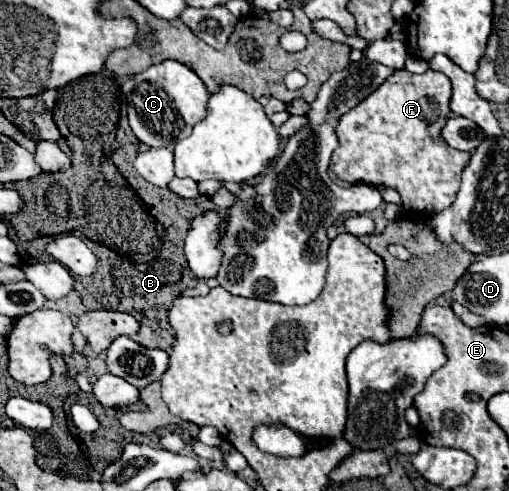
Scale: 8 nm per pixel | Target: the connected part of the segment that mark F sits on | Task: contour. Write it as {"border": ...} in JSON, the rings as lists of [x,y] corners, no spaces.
{"border":[[[407,69],[395,71],[363,103],[359,103],[355,109],[351,109],[339,119],[337,127],[339,147],[333,151],[329,167],[337,173],[337,177],[351,183],[387,185],[397,189],[405,211],[419,215],[421,213],[433,215],[447,209],[451,201],[455,201],[455,193],[459,191],[459,177],[461,171],[467,167],[469,153],[451,149],[439,137],[439,129],[443,127],[443,123],[435,123],[435,115],[439,119],[447,119],[445,95],[447,95],[447,77],[443,73],[437,73],[433,69],[427,69],[421,75],[413,75]]]}

